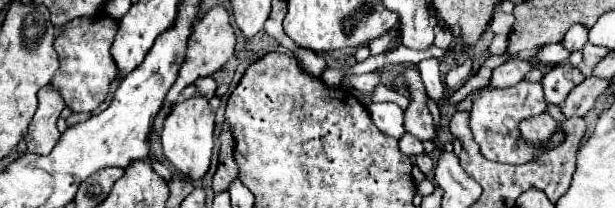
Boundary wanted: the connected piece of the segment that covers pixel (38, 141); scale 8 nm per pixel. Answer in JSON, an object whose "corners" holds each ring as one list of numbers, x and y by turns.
{"corners":[[45,85,39,93,39,107,35,111,35,117,25,133,25,143,29,153,37,155,47,155,55,143,59,141,59,131,57,131,57,117,65,109,65,101,61,93,49,85]]}

